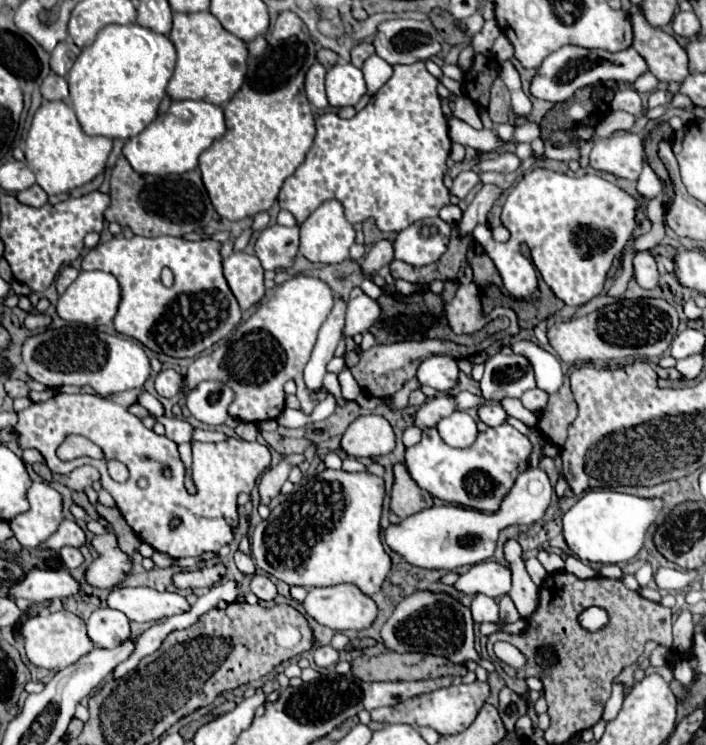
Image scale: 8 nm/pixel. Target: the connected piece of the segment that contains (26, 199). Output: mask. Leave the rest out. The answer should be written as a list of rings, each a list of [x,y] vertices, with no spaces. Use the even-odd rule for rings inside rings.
[[[32,185],[30,189],[20,191],[16,197],[18,197],[18,201],[22,201],[24,205],[30,205],[30,207],[42,207],[48,203],[48,195],[40,185]]]

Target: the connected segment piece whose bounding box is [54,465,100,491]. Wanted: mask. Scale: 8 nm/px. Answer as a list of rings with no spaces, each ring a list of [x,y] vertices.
[[[82,465],[82,467],[74,469],[74,471],[68,473],[68,475],[58,475],[58,473],[54,473],[54,481],[66,485],[66,487],[72,489],[72,491],[82,491],[86,485],[92,485],[92,483],[98,481],[98,479],[100,479],[100,473],[98,473],[94,467],[90,467],[90,465]]]

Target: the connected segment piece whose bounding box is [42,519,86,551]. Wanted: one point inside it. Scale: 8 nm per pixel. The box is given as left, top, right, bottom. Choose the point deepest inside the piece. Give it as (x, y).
(70, 533)

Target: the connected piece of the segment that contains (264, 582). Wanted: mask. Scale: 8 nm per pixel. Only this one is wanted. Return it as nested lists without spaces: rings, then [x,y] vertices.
[[[264,575],[252,577],[250,589],[252,589],[252,593],[254,593],[258,599],[262,599],[262,601],[274,601],[276,595],[278,595],[276,585],[274,585],[268,577],[264,577]]]

